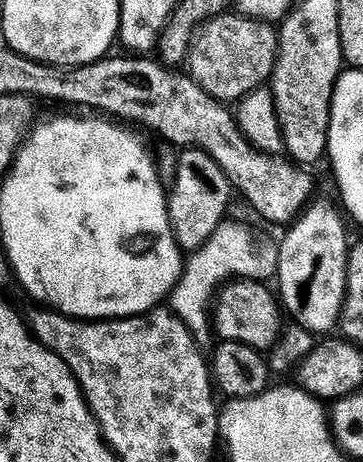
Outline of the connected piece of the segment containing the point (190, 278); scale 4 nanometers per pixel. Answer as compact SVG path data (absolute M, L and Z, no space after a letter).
M225 219L204 245L191 254L190 264L170 294L170 307L186 323L198 344L211 346L214 338L214 302L222 286L231 279L271 282L278 271L279 262L280 251L275 244L256 241L255 235L246 226Z

